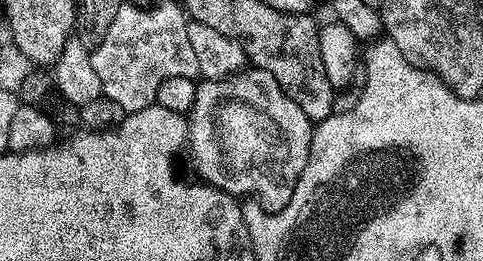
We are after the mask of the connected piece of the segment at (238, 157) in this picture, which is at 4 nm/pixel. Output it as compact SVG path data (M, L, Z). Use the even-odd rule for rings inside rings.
M246 67L229 77L217 81L205 79L198 84L195 103L187 114L187 153L193 156L193 165L206 186L231 193L238 199L256 199L273 211L284 211L293 198L295 183L301 181L303 167L309 165L314 132L314 122L303 115L299 103L279 87L275 75Z

